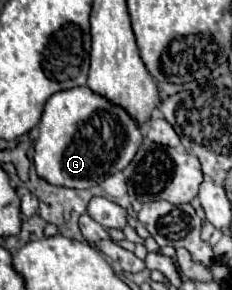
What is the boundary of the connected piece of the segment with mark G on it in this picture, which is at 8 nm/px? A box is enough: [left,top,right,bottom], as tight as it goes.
[34,87,142,189]

